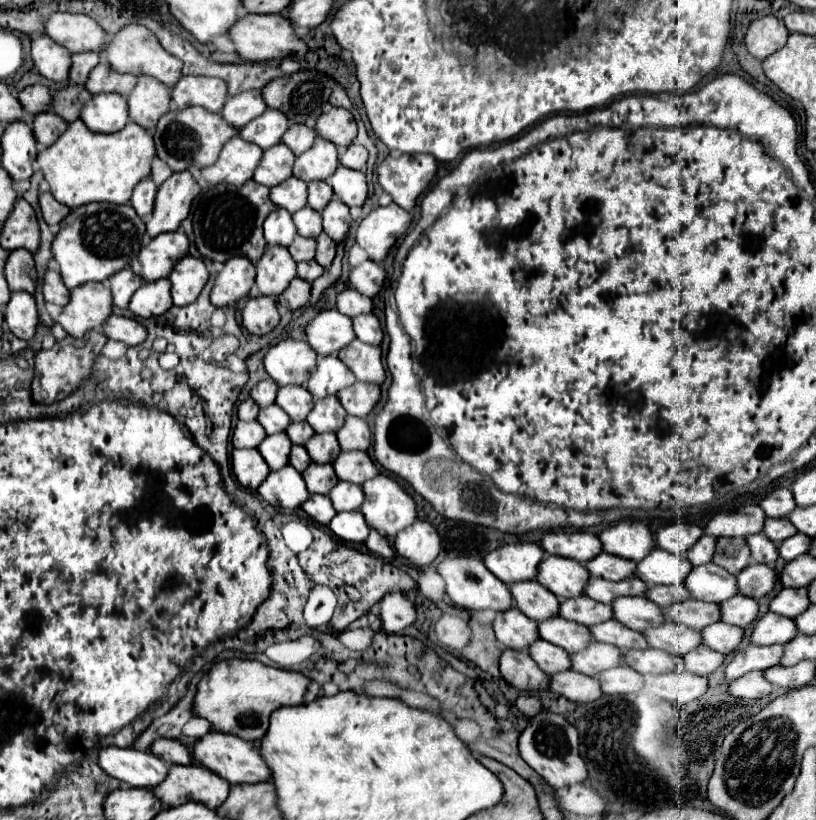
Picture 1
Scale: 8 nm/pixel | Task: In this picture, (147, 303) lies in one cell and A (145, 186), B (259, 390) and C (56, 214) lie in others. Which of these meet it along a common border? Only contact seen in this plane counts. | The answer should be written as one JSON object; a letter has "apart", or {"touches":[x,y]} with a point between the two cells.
{"A":"apart","B":"apart","C":"apart"}

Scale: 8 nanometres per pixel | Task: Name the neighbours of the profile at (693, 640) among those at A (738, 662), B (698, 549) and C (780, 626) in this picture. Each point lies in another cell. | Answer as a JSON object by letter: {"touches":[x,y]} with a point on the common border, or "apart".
{"A":"apart","B":"apart","C":"apart"}

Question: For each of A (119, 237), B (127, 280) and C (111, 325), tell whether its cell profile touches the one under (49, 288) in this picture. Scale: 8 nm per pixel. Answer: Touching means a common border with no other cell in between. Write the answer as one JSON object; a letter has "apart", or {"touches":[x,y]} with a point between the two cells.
{"A":{"touches":[61,278]},"B":"apart","C":"apart"}

